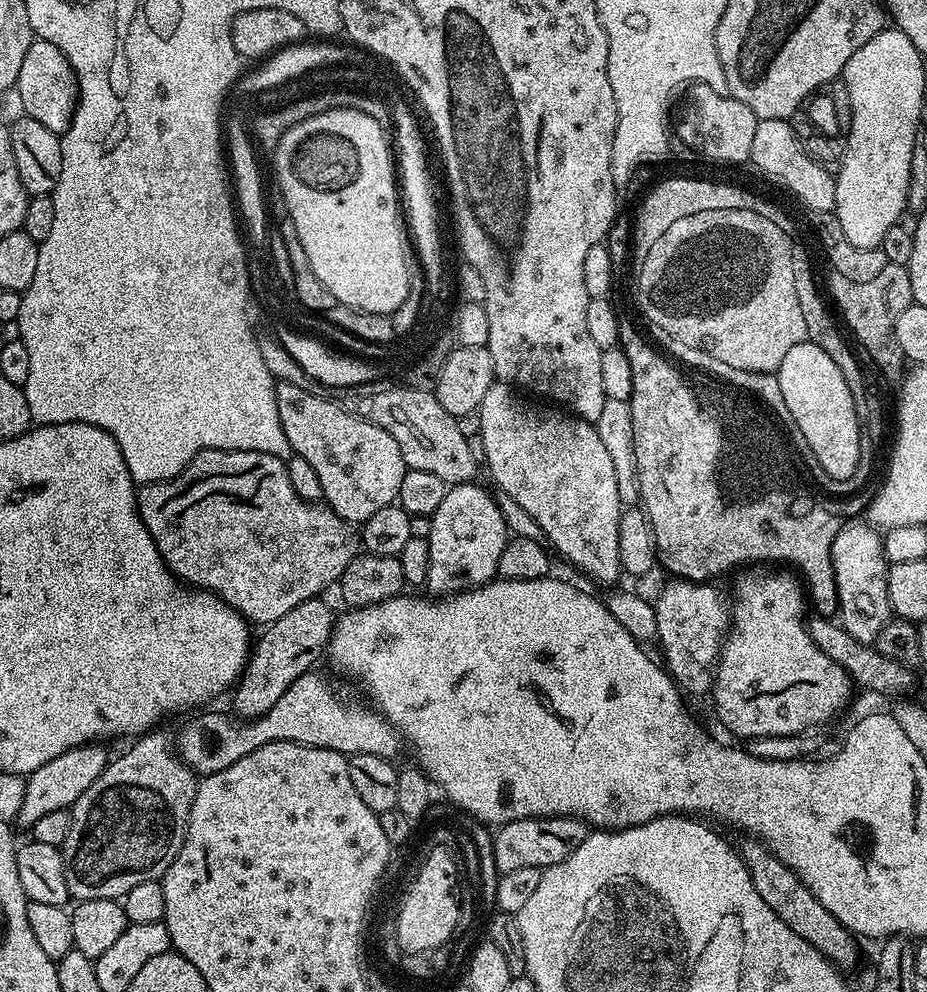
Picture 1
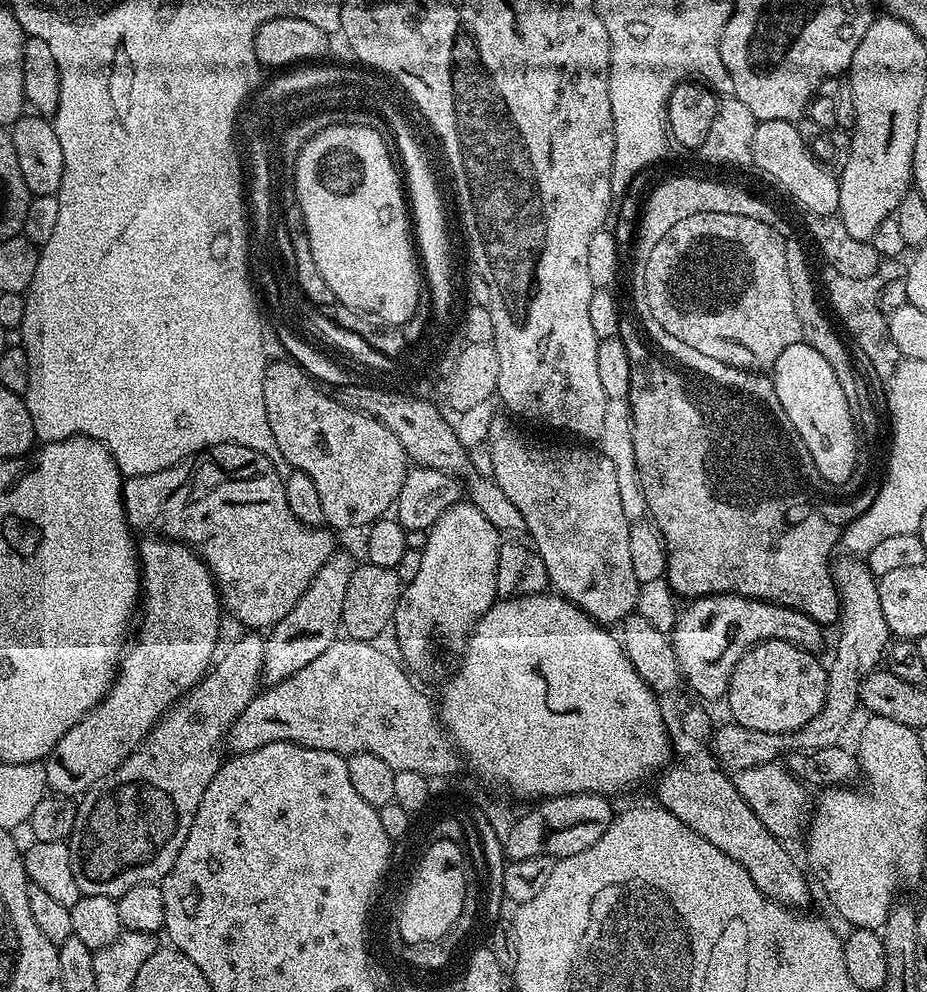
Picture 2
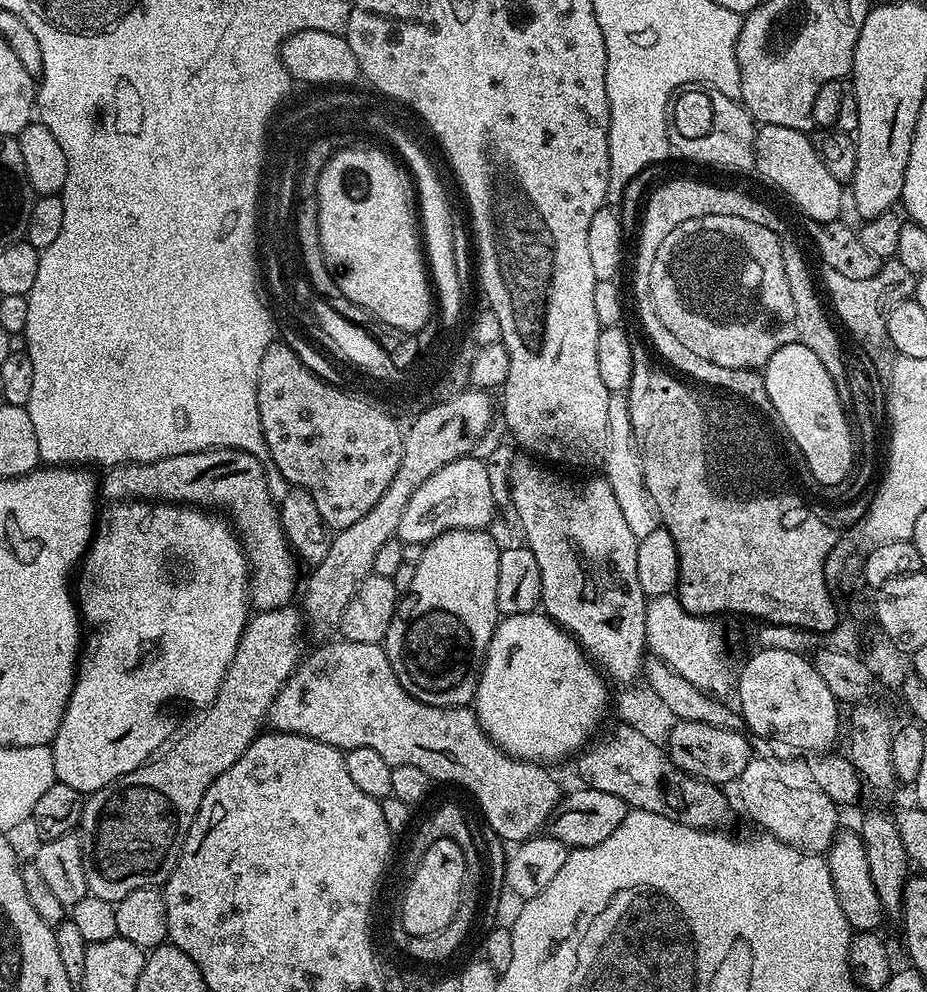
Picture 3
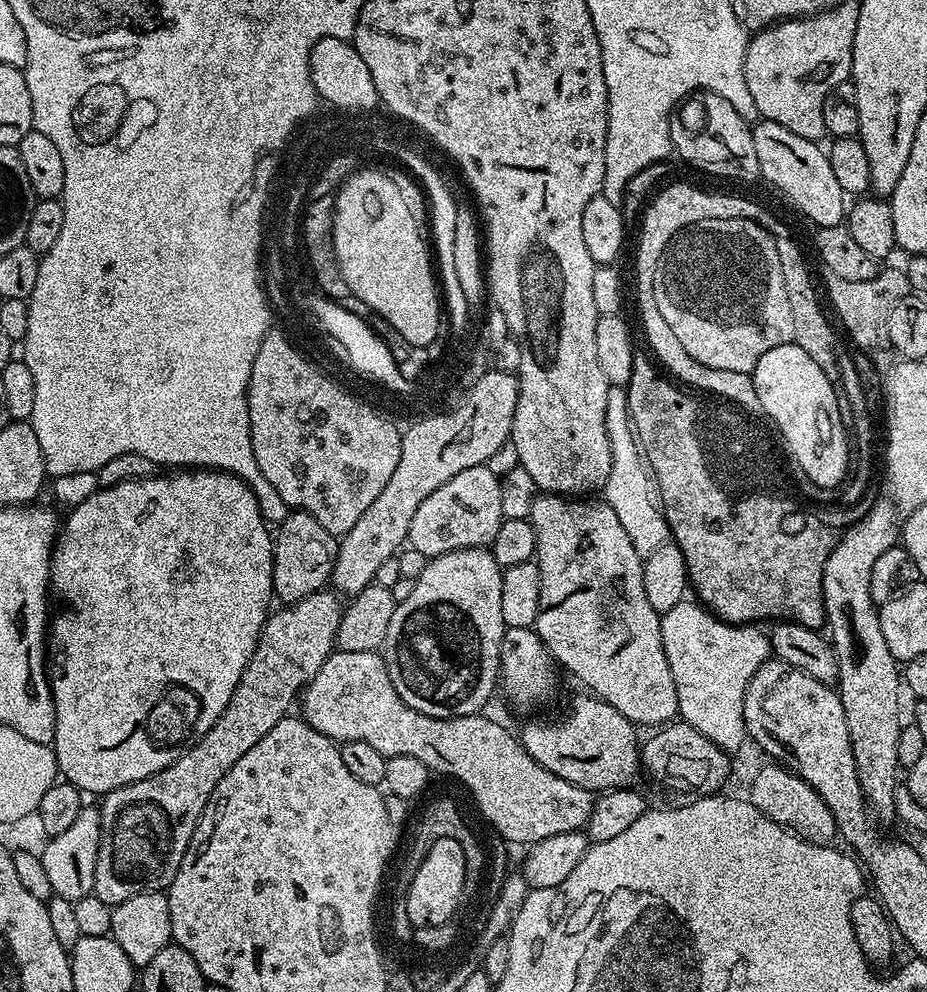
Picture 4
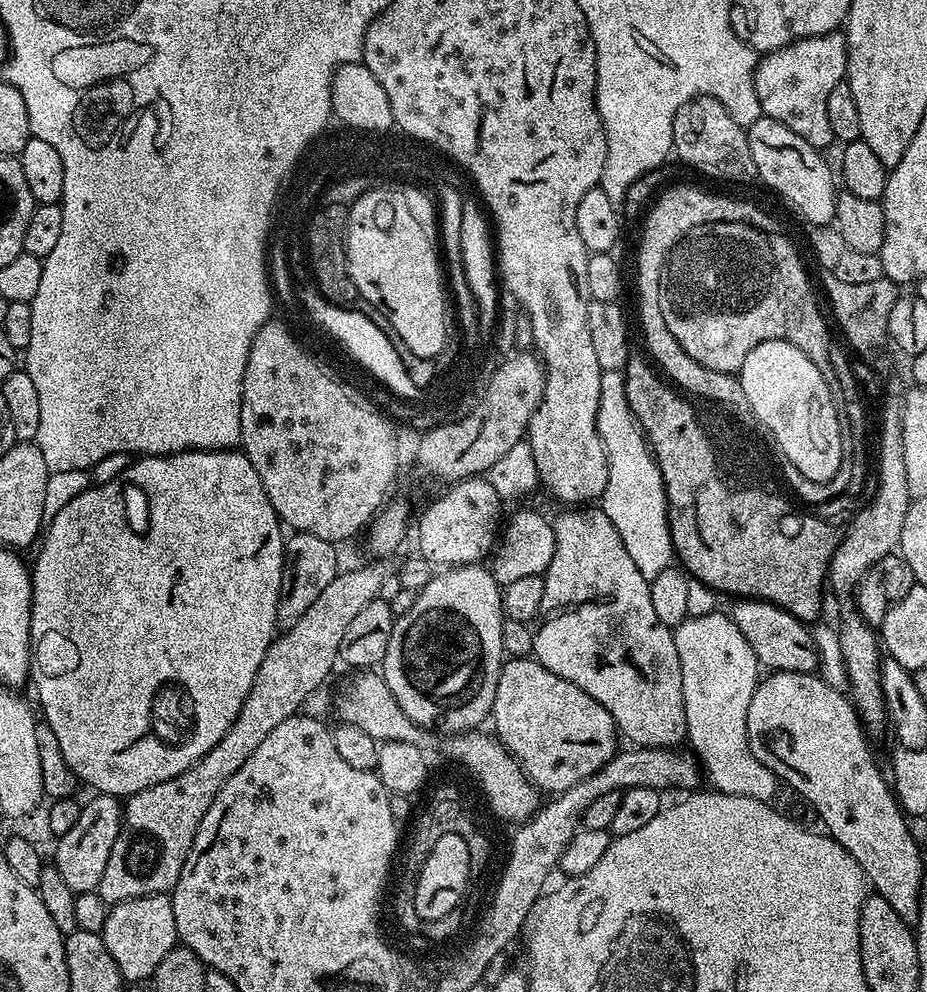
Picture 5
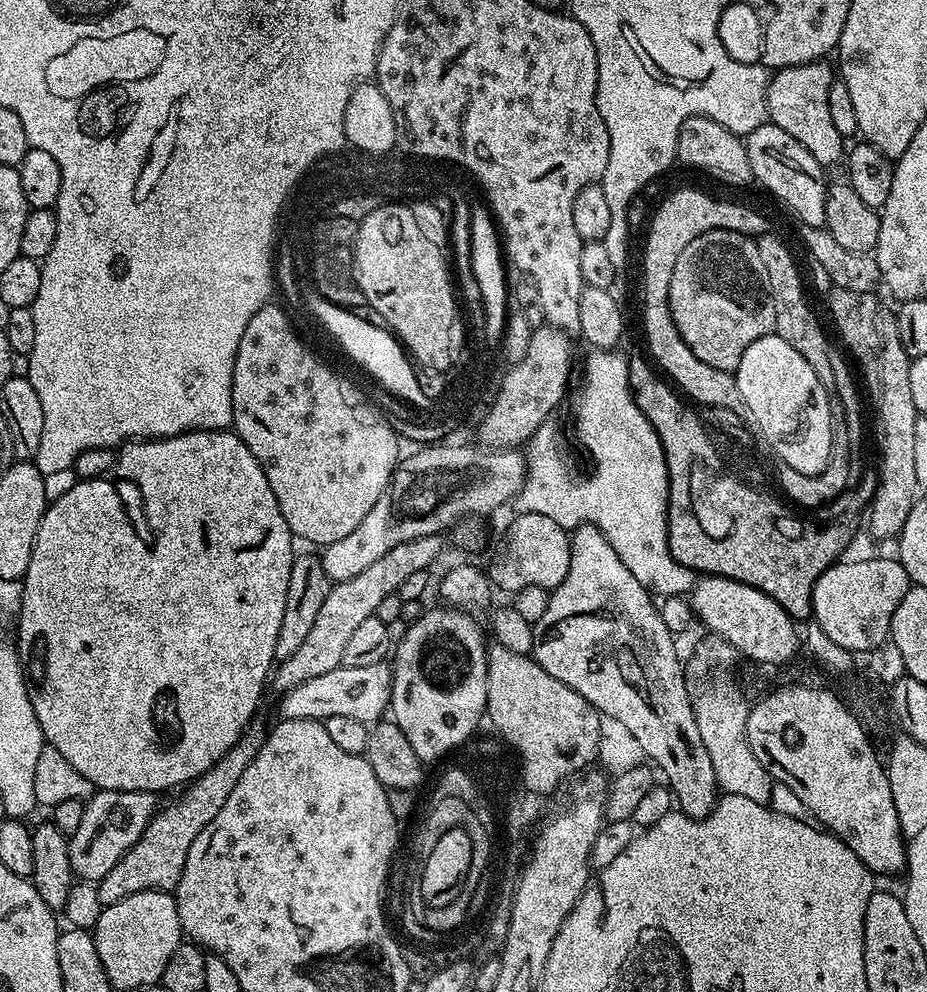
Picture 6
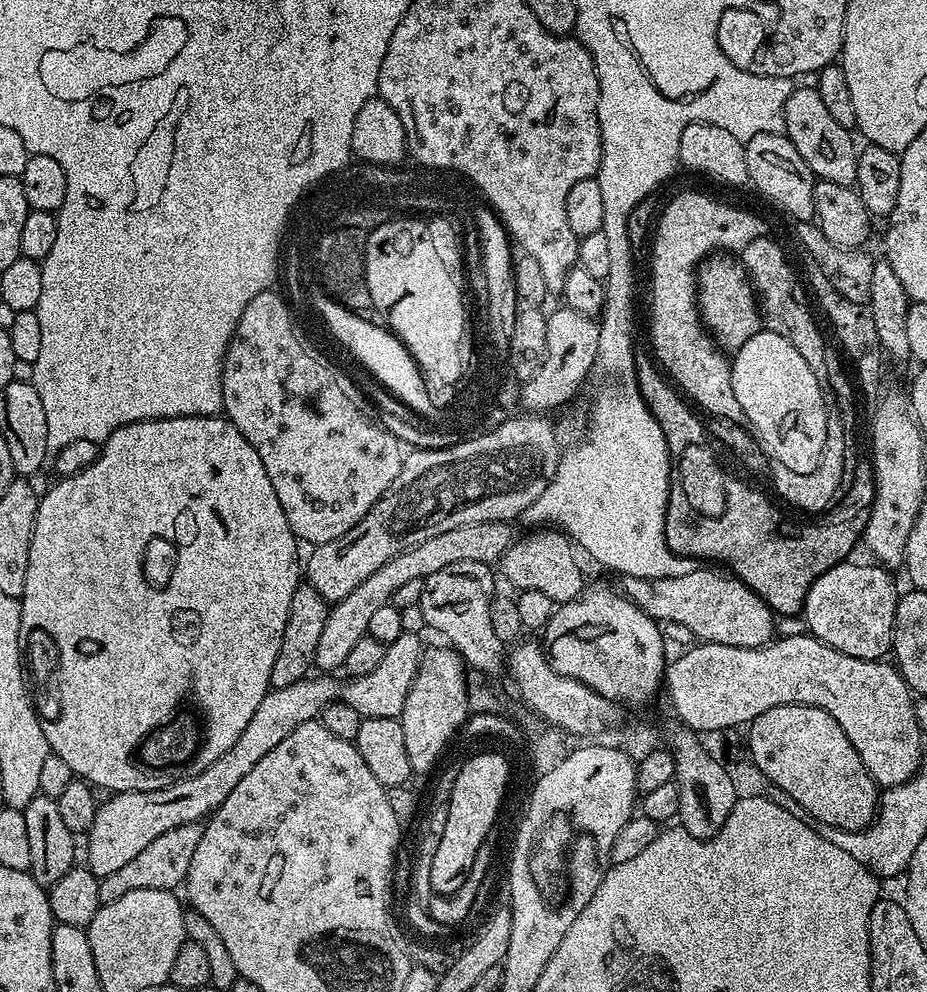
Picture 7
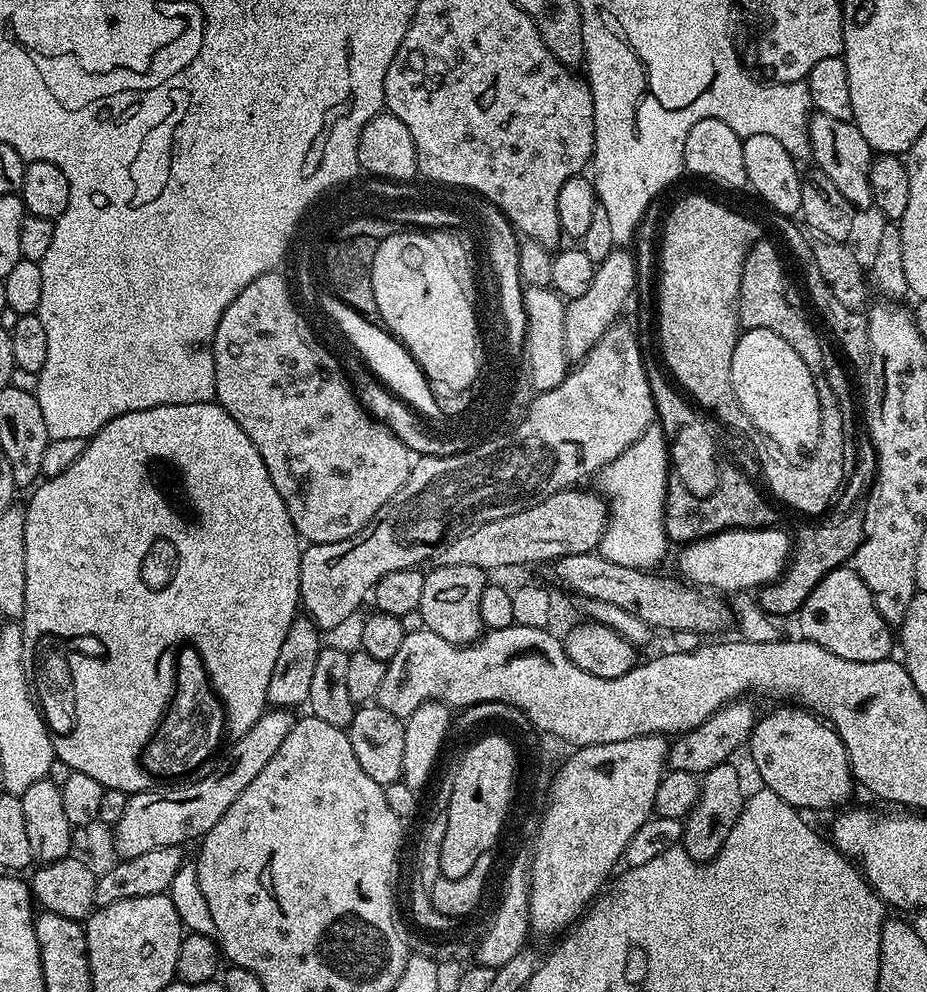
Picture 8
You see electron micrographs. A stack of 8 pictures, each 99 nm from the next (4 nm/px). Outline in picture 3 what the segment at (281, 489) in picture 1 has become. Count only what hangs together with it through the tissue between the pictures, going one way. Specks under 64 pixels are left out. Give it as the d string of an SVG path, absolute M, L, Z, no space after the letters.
M211 448L205 452L174 454L145 464L116 464L103 474L104 480L102 476L98 492L108 502L151 500L223 510L248 555L248 599L251 607L265 612L293 603L297 565L280 525L277 501L268 493L265 465L257 456L236 448Z

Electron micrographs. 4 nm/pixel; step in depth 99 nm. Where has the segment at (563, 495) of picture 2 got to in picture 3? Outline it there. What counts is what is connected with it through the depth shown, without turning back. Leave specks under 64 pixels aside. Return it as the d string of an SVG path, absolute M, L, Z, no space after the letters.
M520 458L513 459L509 466L510 508L516 511L516 516L520 519L520 528L524 531L525 538L528 539L525 540L526 546L532 551L534 558L538 558L538 570L542 570L542 594L540 595L540 603L544 615L551 618L557 626L569 632L576 639L577 644L584 649L584 655L600 669L601 673L609 681L615 682L617 680L617 685L620 686L630 685L633 682L639 681L642 676L642 669L646 659L646 649L648 647L646 638L648 600L645 597L642 586L638 582L637 538L630 530L630 526L626 522L626 517L624 517L622 510L618 506L618 498L614 498L614 490L610 486L610 482L607 478L599 478L600 480L559 480L548 469L551 467L545 466L543 463L537 462L532 458L524 459L528 460L520 460Z

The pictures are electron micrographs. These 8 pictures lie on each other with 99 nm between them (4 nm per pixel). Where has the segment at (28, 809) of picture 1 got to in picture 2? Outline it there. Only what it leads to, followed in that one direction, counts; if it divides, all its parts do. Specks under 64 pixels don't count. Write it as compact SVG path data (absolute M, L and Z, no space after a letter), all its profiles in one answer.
M167 538L148 539L152 540L138 544L142 595L136 641L123 649L108 695L60 739L43 761L53 793L76 798L100 783L147 740L160 717L213 667L222 605L212 572L187 544Z

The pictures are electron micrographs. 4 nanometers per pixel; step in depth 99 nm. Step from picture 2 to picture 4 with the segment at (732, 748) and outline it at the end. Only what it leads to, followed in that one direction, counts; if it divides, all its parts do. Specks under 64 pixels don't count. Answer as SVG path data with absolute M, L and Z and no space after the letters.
M676 720L660 729L641 745L641 765L658 782L689 796L719 793L730 772L729 753L700 734L689 723Z

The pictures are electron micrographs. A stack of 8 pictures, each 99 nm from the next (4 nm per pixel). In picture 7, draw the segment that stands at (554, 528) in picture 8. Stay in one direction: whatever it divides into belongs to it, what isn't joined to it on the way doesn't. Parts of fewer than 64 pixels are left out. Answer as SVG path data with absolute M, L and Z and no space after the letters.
M503 520L457 526L455 530L446 530L434 538L426 538L426 542L390 558L390 562L386 562L386 566L379 570L374 570L374 574L370 574L370 578L366 578L362 586L354 586L354 590L350 590L346 598L335 601L329 607L326 626L322 626L322 636L318 638L315 667L317 664L320 667L317 669L324 674L332 674L343 669L354 642L368 635L370 617L377 612L378 606L389 603L394 590L401 588L405 582L423 581L430 574L438 574L438 570L450 566L453 562L482 562L489 566L495 565L514 541L512 527L511 523Z

